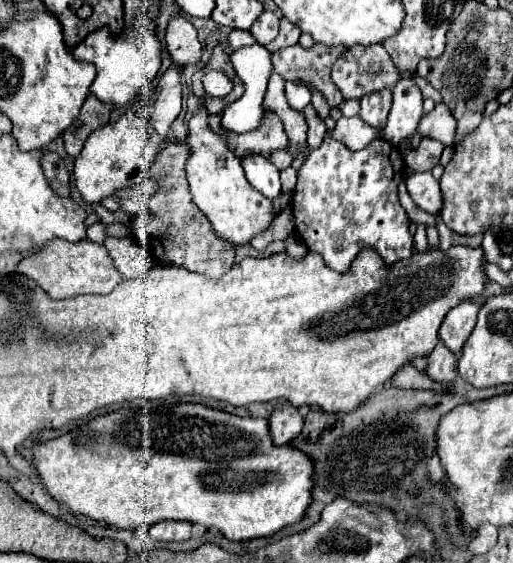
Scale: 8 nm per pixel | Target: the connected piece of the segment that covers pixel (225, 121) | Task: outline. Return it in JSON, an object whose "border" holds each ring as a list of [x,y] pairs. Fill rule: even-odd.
{"border":[[[250,45],[250,47],[240,47],[236,51],[232,51],[230,55],[230,61],[232,61],[232,67],[238,75],[238,79],[242,81],[242,87],[244,87],[244,95],[236,101],[236,103],[230,103],[224,107],[224,113],[222,113],[222,127],[230,129],[230,131],[236,131],[236,133],[246,133],[246,131],[252,131],[258,127],[260,119],[262,119],[262,113],[264,113],[264,91],[266,91],[266,85],[268,85],[268,79],[274,71],[272,67],[272,59],[270,59],[270,51],[266,51],[266,47],[262,45]]]}

